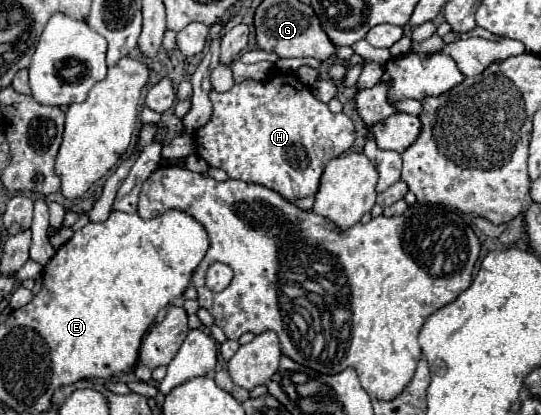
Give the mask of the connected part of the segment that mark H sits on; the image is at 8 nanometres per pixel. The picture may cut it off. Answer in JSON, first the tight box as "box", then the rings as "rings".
{"box":[194,72,354,202],"rings":[[[278,72],[276,76],[258,82],[248,78],[244,82],[234,84],[228,92],[216,92],[212,88],[208,96],[212,102],[212,116],[194,134],[198,156],[202,156],[210,166],[226,170],[230,178],[262,184],[270,190],[276,190],[290,202],[314,196],[318,192],[326,162],[340,156],[354,144],[352,120],[344,112],[330,112],[328,104],[316,100],[310,88],[306,88],[296,78],[296,74]]]}

